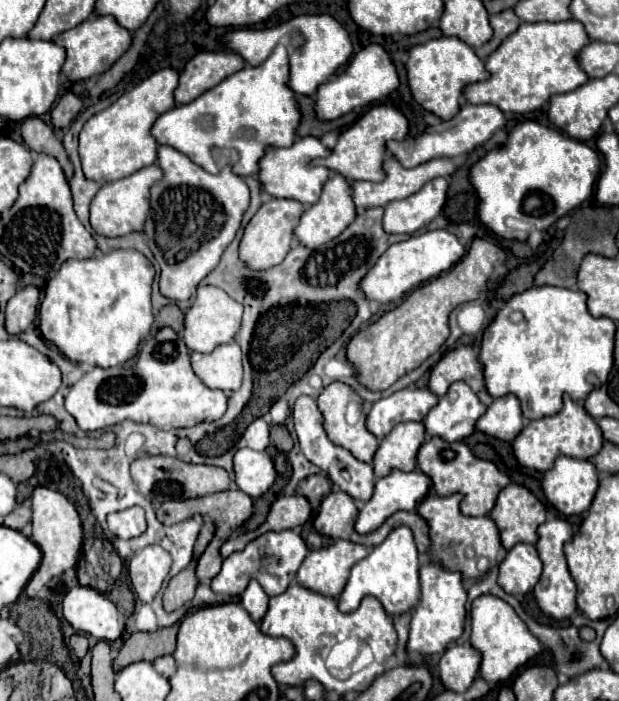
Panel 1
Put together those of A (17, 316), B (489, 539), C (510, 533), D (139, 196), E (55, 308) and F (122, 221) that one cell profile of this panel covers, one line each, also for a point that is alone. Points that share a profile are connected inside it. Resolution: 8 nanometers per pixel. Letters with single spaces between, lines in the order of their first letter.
A
B
C
D F
E

